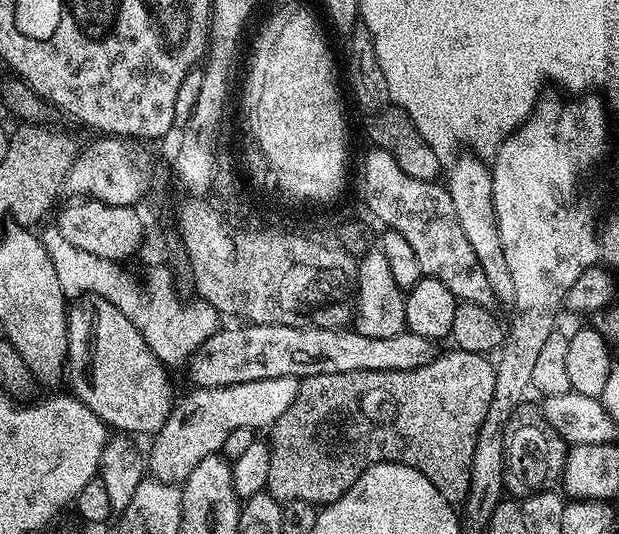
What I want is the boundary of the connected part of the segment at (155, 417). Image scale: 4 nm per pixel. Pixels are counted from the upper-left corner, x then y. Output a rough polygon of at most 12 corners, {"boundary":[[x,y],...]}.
{"boundary":[[105,297],[67,312],[66,382],[108,428],[154,436],[171,379]]}

